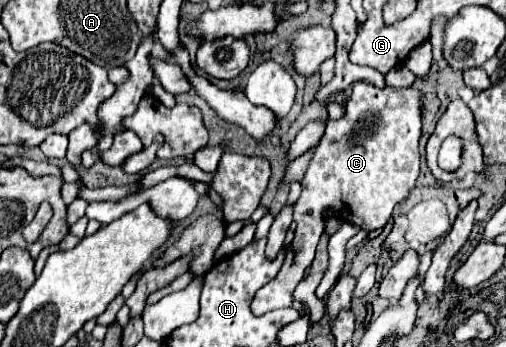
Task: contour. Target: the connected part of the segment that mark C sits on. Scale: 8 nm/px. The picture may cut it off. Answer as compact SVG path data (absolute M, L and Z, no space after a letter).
M358 81L352 87L350 101L346 103L348 113L342 119L328 121L326 123L326 133L318 145L318 151L308 165L308 171L302 179L302 195L294 205L294 223L296 223L296 239L290 245L290 259L284 261L284 267L272 283L264 285L254 301L252 301L252 313L254 315L264 315L274 309L290 307L292 305L292 293L296 285L302 281L302 275L306 267L312 265L314 261L314 251L322 235L324 227L324 211L334 211L338 217L344 221L352 221L364 231L378 231L386 225L390 219L394 207L398 201L406 199L408 191L414 187L418 173L420 173L420 151L418 151L418 141L422 135L422 111L424 111L426 97L422 91L408 87L408 89L396 89L396 87L384 87L378 89L372 83Z

